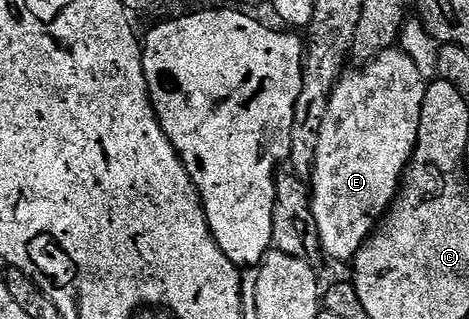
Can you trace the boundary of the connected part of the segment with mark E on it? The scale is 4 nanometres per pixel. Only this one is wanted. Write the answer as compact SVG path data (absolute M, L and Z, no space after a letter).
M399 47L385 51L365 66L344 72L335 85L321 129L321 143L317 145L315 170L309 178L311 210L313 219L317 219L319 232L317 244L333 260L354 262L357 251L370 239L376 225L391 208L391 202L399 192L403 172L411 162L419 141L428 88L421 71L417 71L417 63L413 63L413 59L409 59L409 55Z

